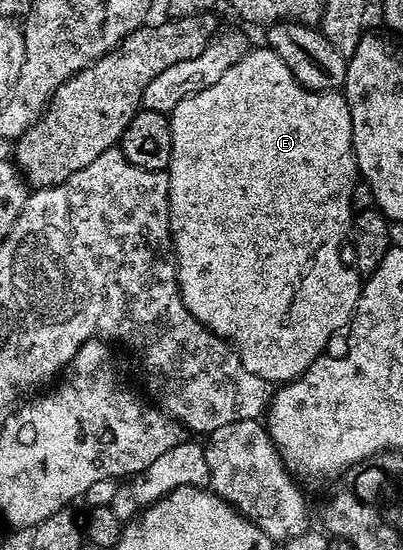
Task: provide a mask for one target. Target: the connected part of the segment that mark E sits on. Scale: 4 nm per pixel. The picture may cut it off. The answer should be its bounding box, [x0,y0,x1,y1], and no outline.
[168,48,363,384]

